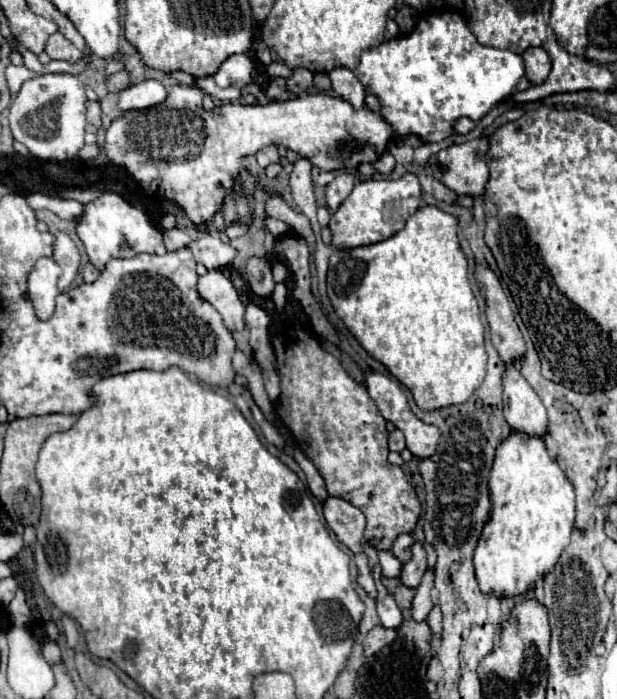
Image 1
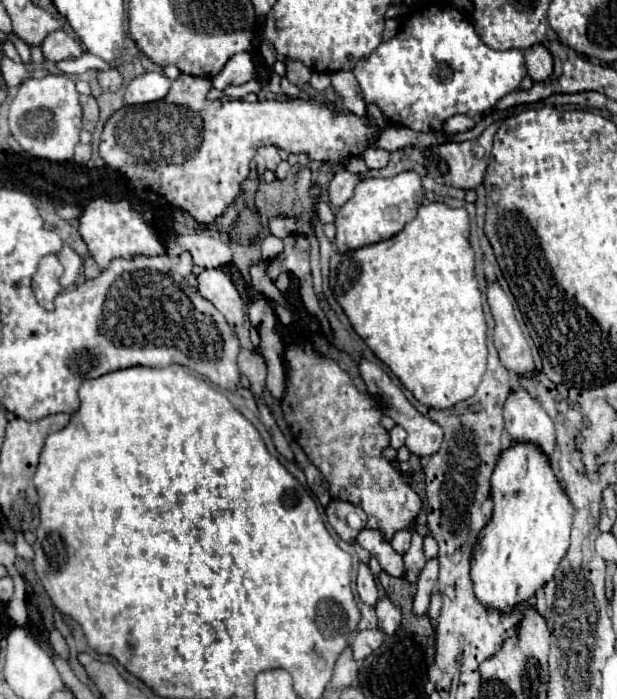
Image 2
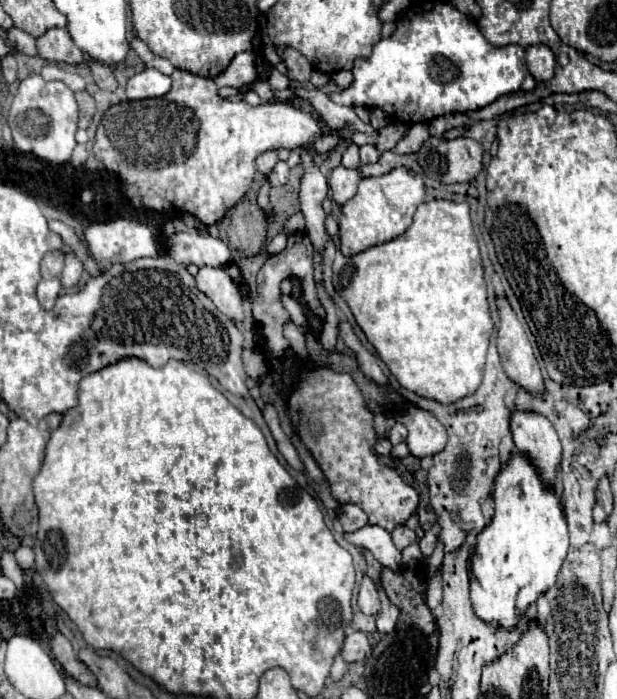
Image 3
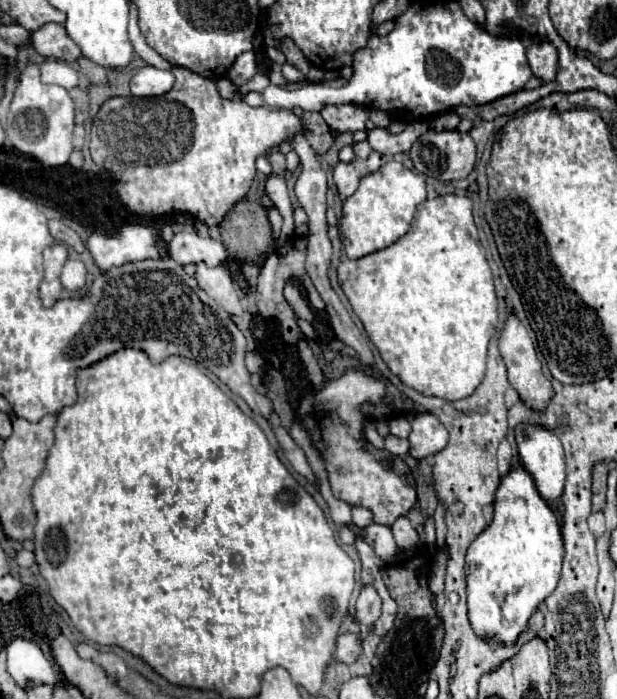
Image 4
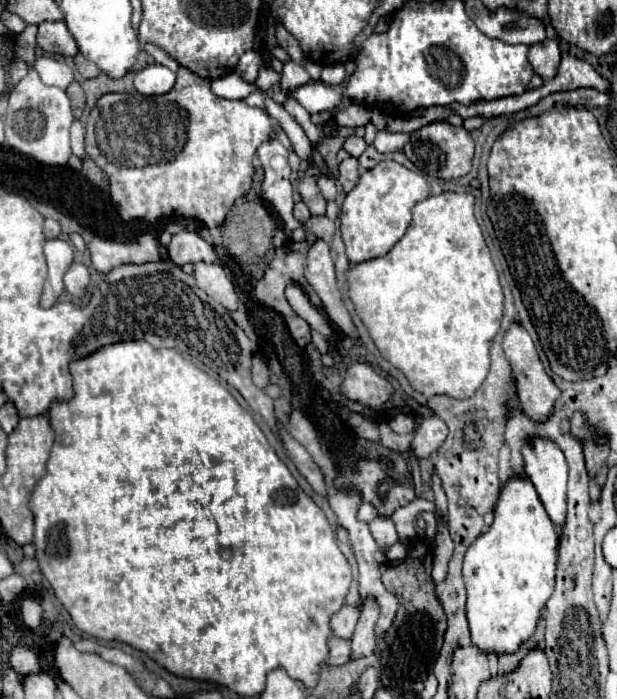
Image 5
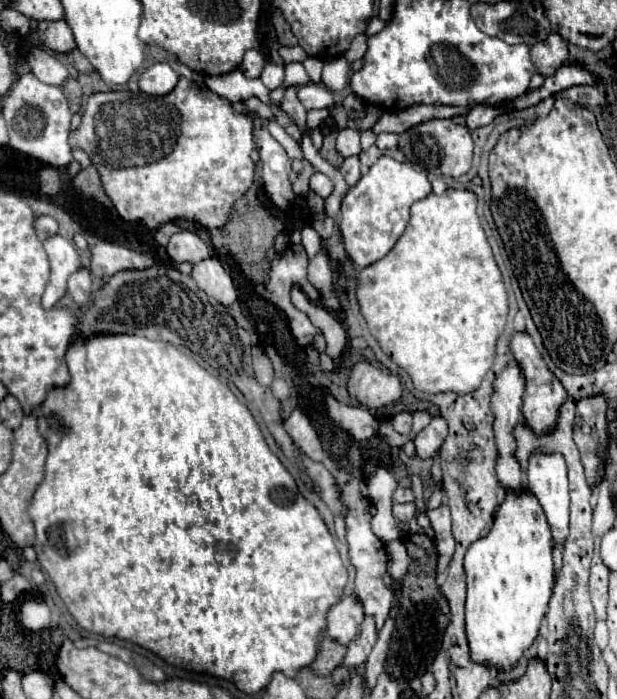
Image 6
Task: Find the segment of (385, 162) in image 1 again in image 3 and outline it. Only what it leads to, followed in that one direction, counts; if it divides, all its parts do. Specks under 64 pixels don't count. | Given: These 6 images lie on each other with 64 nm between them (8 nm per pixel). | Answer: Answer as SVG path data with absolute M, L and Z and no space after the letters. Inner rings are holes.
M372 144L360 146L360 160L362 160L362 164L376 162L376 160L378 160L378 150L376 150L376 146L372 146Z

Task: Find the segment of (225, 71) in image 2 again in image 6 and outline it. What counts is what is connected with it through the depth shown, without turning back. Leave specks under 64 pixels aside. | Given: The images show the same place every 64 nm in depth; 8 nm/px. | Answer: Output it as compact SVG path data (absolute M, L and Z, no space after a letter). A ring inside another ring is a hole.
M248 50L246 56L244 56L244 62L242 62L240 70L244 72L246 78L258 78L262 74L264 64L266 64L266 60L264 60L264 56L258 50Z

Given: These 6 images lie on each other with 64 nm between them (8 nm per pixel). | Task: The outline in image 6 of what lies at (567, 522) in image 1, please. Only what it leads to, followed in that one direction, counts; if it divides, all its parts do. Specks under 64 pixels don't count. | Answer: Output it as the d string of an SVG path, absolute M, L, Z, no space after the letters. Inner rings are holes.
M508 492L504 502L500 504L494 526L488 536L476 540L464 560L466 568L466 636L470 646L470 658L476 664L484 664L496 670L512 670L516 662L522 658L524 650L532 646L538 636L538 628L546 614L552 588L554 588L554 562L552 562L552 534L548 528L548 520L538 500L530 492Z

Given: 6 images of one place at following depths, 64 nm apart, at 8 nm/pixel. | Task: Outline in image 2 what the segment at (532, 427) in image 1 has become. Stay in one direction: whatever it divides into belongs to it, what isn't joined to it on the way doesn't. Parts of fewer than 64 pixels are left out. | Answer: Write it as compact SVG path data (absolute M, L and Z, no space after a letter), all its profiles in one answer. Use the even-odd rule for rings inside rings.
M514 390L504 404L506 430L514 442L536 444L546 458L556 450L556 432L550 416L524 390Z

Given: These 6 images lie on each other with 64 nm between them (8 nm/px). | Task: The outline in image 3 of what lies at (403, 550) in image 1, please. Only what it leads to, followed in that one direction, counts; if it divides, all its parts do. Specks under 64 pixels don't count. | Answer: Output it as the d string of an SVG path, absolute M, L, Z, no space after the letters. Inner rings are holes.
M400 524L392 532L392 540L394 540L394 544L396 544L398 550L404 550L406 546L410 546L416 540L416 532L410 530L406 524Z

